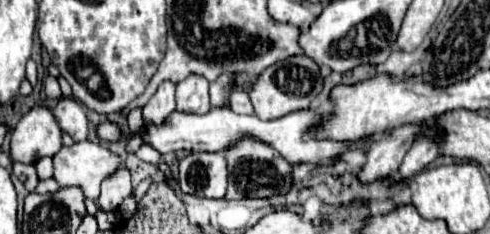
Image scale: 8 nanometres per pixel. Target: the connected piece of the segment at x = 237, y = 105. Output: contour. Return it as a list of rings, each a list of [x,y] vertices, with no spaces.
[[[232,90],[228,96],[228,106],[236,112],[236,114],[254,114],[252,102],[248,98],[248,94],[244,90]]]

